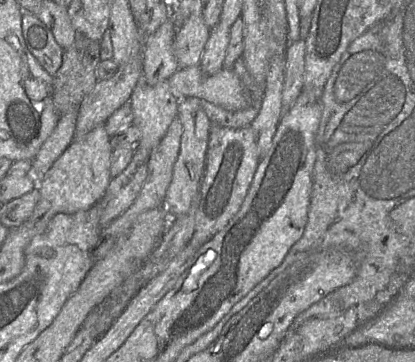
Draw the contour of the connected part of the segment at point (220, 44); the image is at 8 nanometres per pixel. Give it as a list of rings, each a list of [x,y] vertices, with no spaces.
[[[220,22],[210,30],[209,38],[202,53],[200,68],[206,74],[214,74],[223,68],[230,28]]]

